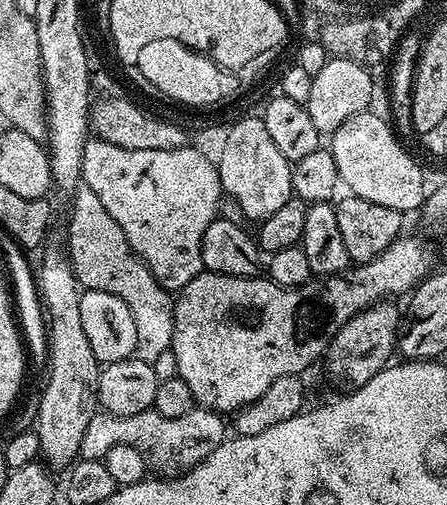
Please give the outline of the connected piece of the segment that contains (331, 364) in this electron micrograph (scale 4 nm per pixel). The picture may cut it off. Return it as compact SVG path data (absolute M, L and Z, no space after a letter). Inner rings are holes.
M378 302L366 311L359 312L343 324L341 330L328 344L324 355L329 382L339 393L347 394L360 389L383 369L395 353L398 344L400 317L390 302Z

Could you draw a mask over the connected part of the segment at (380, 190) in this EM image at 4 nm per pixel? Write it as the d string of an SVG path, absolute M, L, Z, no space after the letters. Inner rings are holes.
M359 112L354 118L342 122L342 126L338 126L338 130L330 137L330 151L334 166L338 166L340 183L351 195L366 198L366 202L378 202L378 206L390 206L390 210L398 210L402 214L409 214L415 208L417 211L426 199L424 172L416 165L415 158L400 145L403 144L401 137L396 135L391 123L385 117L383 120L375 116L374 112Z

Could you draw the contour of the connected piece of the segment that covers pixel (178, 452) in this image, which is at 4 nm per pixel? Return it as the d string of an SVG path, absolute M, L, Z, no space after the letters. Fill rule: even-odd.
M199 406L192 408L190 414L182 414L182 418L162 418L162 414L154 410L129 416L115 416L98 410L86 426L79 459L103 460L106 450L114 446L134 446L134 450L138 450L138 454L146 458L149 473L160 478L185 476L191 468L201 464L224 443L224 420L221 413Z

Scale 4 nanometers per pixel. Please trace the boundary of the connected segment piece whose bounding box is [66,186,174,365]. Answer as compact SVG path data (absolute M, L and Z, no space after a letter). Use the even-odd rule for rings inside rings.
M81 186L71 193L70 200L72 213L68 216L66 255L72 262L76 283L81 289L106 291L126 302L134 316L137 331L135 359L155 365L156 359L172 347L173 297L157 282L154 274L150 274L143 260L132 253L132 247L126 242L126 234L122 234L122 226L118 226L118 222L106 214L106 206L98 202L98 194L94 194L94 190Z

